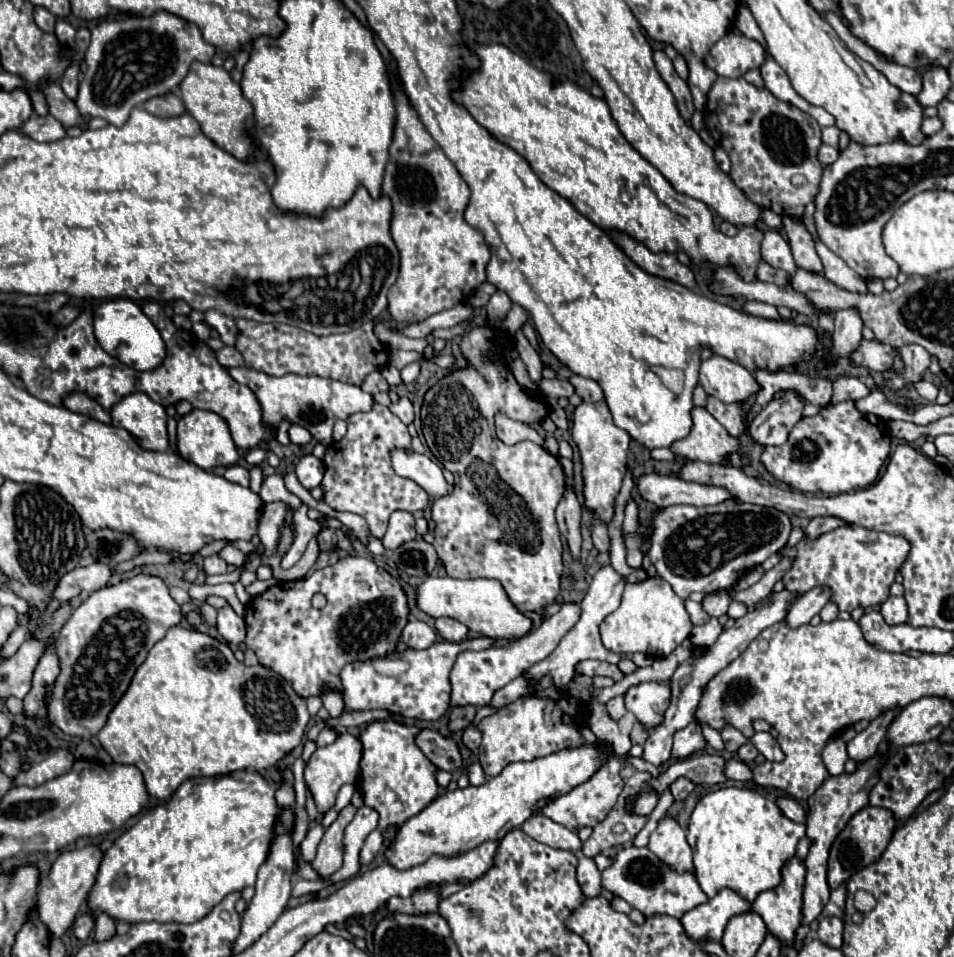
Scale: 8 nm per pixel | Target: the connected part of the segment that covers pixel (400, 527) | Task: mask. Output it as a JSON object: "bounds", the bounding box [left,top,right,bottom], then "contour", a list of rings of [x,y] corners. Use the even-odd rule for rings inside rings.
{"bounds":[381,511,417,549],"contour":[[[395,511],[389,519],[389,529],[385,537],[381,539],[385,549],[397,549],[399,545],[413,541],[417,537],[415,533],[415,519],[407,511]]]}

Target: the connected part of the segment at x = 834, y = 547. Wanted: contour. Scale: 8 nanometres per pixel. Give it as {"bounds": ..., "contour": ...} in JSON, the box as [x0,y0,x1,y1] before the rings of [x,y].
{"bounds":[781,525,911,613],"contour":[[[843,525],[843,527],[837,527],[835,531],[823,533],[815,541],[801,539],[795,547],[785,547],[781,551],[781,555],[795,557],[795,565],[791,565],[791,569],[787,569],[787,573],[783,575],[781,581],[787,591],[795,593],[795,597],[801,597],[803,593],[807,593],[819,585],[829,587],[831,589],[831,603],[835,603],[839,607],[839,611],[851,613],[857,607],[869,609],[869,607],[881,605],[889,597],[889,587],[893,585],[895,575],[899,573],[899,567],[907,559],[909,551],[911,551],[911,543],[905,537],[889,535],[883,531],[873,531],[873,529],[865,529],[865,527],[857,527],[857,525]]]}

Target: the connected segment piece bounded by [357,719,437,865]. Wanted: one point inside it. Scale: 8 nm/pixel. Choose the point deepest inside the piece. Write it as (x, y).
(397, 780)

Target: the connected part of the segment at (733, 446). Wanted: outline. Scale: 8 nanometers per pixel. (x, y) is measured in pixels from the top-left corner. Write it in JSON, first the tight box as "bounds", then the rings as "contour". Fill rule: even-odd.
{"bounds":[671,407,749,467],"contour":[[[703,407],[693,409],[693,429],[689,437],[671,445],[677,455],[689,457],[691,461],[723,463],[729,467],[747,467],[749,455],[739,451],[739,439],[729,435],[727,429]]]}

